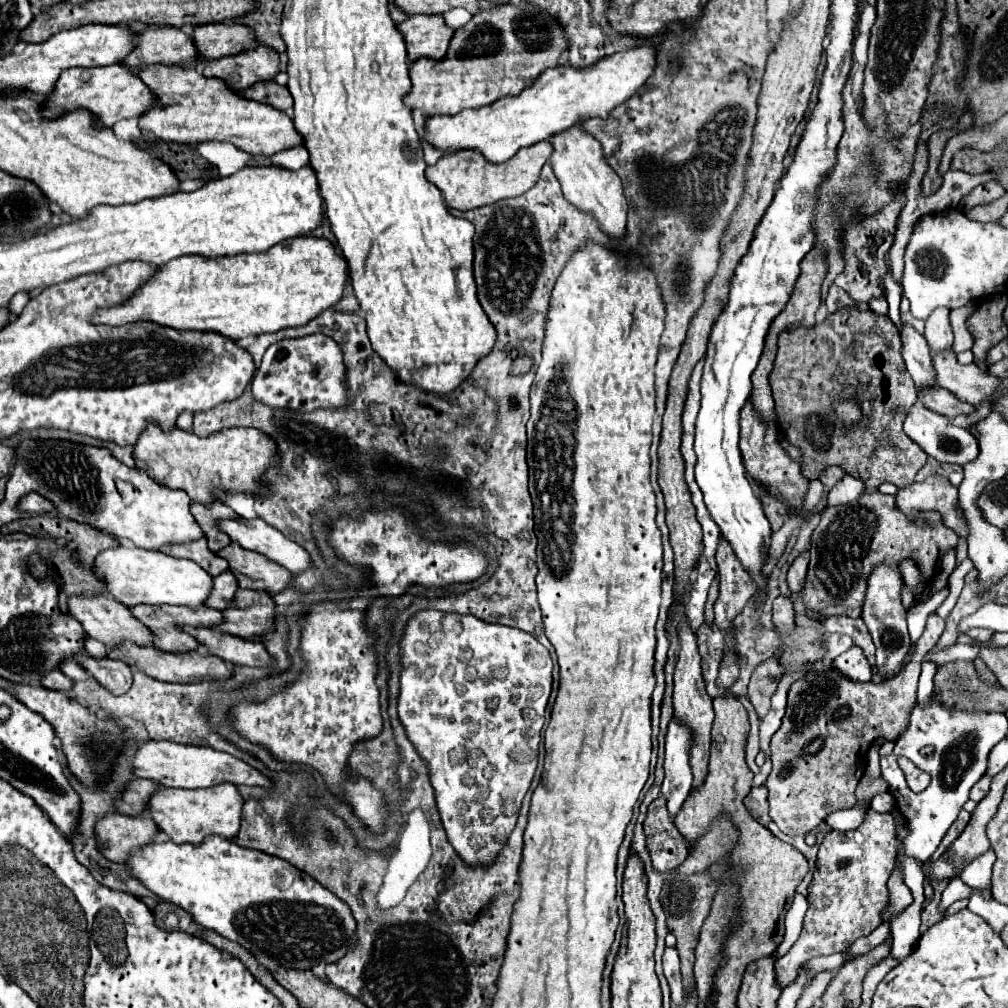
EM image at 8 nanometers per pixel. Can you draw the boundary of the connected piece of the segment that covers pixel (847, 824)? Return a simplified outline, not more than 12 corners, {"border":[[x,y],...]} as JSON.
{"border":[[861,802],[825,818],[833,830],[855,830],[869,812]]}

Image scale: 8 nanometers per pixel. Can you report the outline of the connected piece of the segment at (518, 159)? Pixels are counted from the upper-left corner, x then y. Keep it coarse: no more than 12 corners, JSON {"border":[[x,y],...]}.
{"border":[[543,140],[493,164],[477,150],[445,154],[425,176],[447,206],[473,210],[533,188]]}

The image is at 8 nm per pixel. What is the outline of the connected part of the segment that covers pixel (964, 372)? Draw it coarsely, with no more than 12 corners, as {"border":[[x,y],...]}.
{"border":[[941,356],[937,384],[975,408],[999,392],[1001,378],[977,364]]}

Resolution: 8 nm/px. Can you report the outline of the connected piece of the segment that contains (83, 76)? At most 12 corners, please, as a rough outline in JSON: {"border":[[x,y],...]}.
{"border":[[127,64],[69,68],[49,116],[89,108],[105,126],[139,118],[157,96]]}

